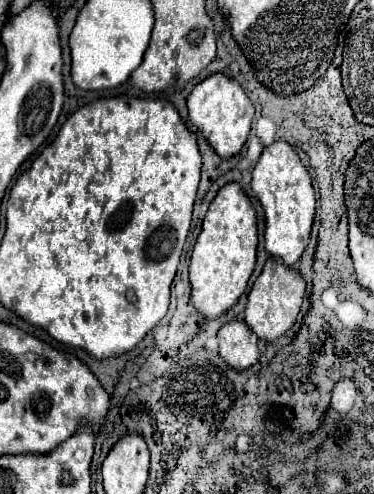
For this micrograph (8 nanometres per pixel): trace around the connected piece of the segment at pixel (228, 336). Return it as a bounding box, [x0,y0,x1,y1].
[218,320,258,372]

